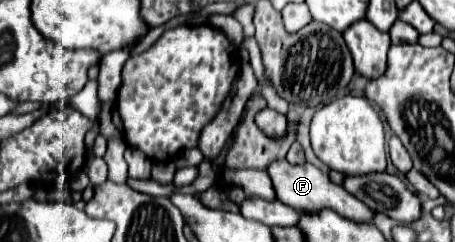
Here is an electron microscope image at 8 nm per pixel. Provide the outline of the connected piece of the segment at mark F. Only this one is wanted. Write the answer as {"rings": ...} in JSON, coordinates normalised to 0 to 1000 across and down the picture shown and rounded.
{"rings":[[[607,661],[598,678],[589,678],[585,694],[593,744],[598,744],[598,769],[602,769],[602,793],[611,810],[615,835],[651,860],[655,876],[699,876],[703,860],[725,860],[734,876],[743,876],[747,893],[765,901],[765,909],[782,909],[782,917],[818,917],[818,893],[822,876],[800,851],[787,818],[778,818],[774,802],[765,802],[752,769],[738,769],[734,752],[725,752],[721,719],[703,711],[699,694],[690,694],[686,678],[633,678],[633,661]]]}

